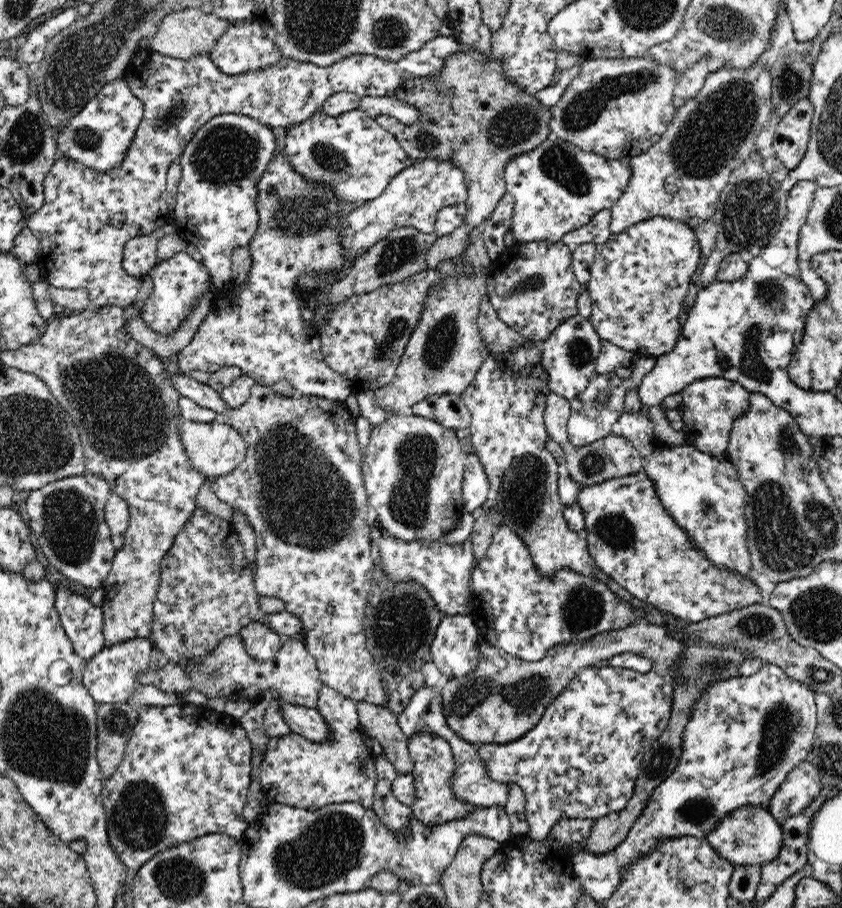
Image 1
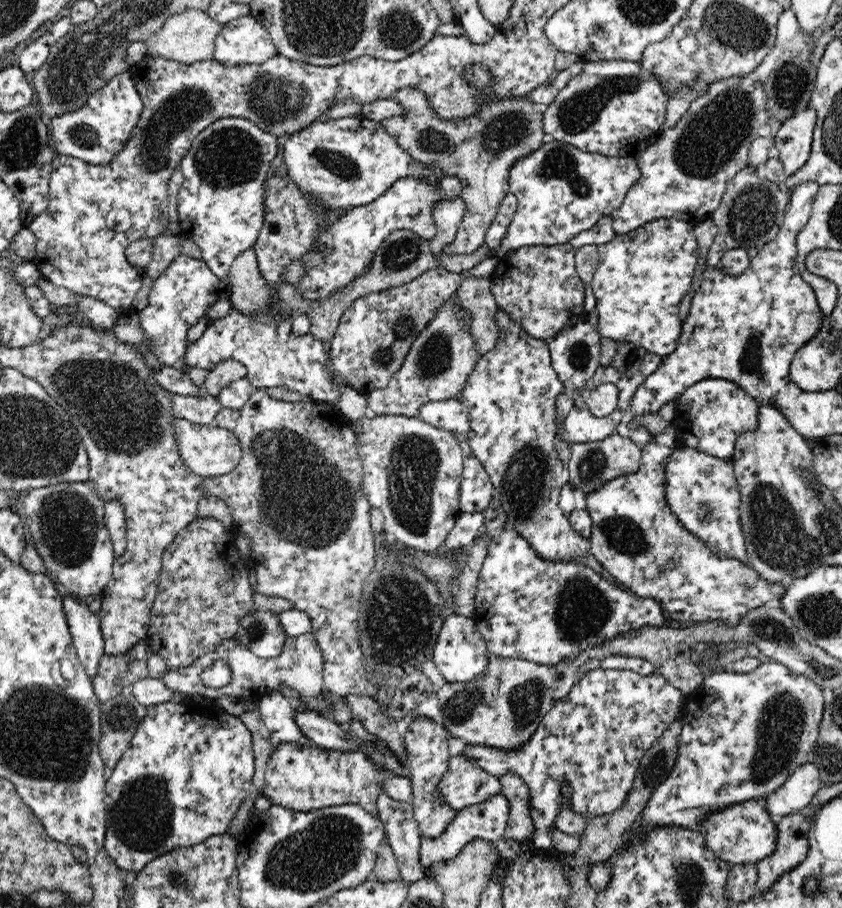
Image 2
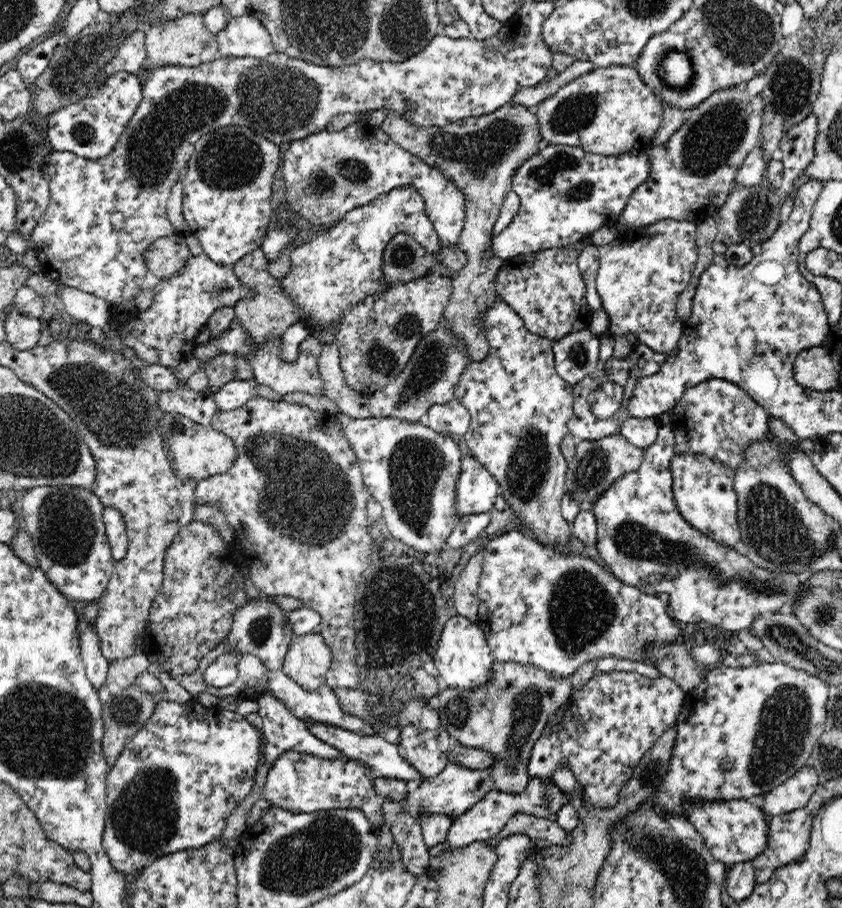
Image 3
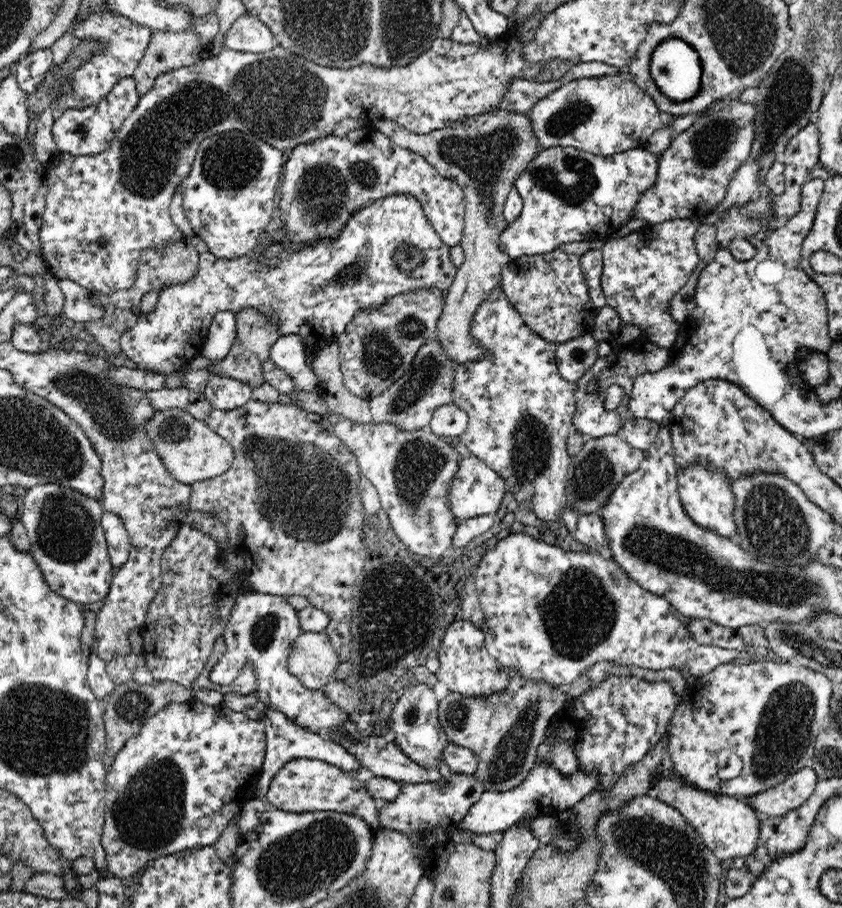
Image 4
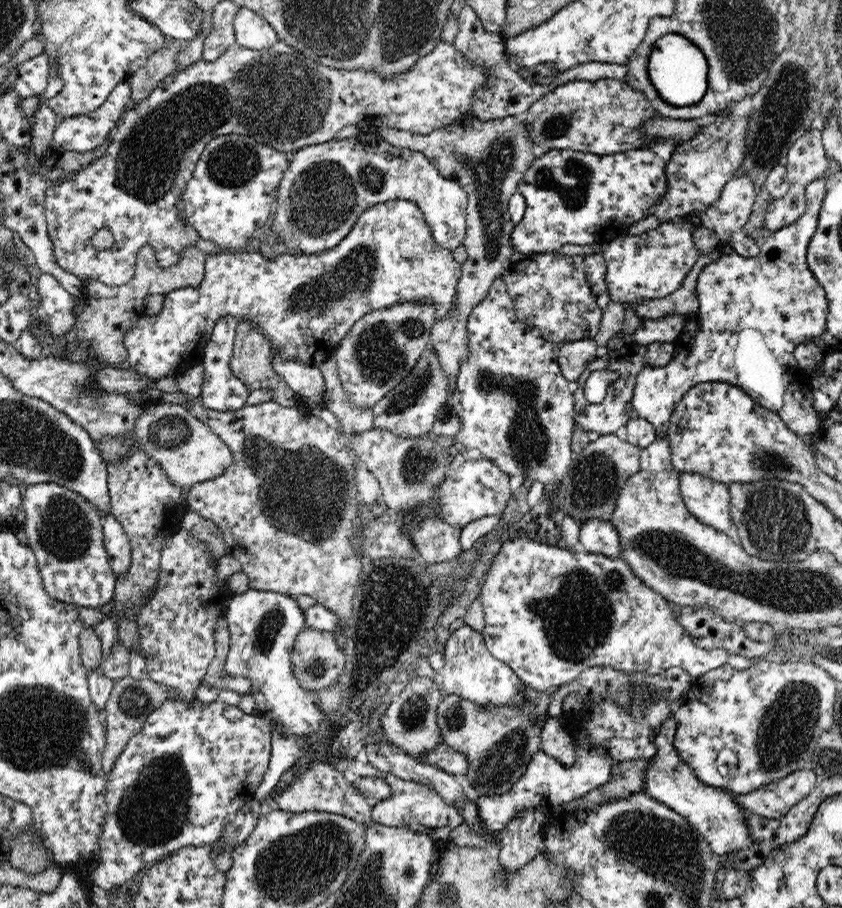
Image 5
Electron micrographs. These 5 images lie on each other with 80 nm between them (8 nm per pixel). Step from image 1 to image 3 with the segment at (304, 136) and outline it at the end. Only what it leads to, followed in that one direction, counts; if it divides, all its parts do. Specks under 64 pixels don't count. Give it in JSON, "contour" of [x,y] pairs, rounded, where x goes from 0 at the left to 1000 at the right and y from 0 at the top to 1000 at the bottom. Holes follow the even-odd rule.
{"contour":[[[425,132],[406,143],[387,139],[363,152],[346,154],[337,165],[335,189],[343,227],[368,247],[397,248],[423,228],[432,227],[462,209],[488,203],[505,218],[505,232],[520,257],[521,273],[538,272],[552,244],[553,219],[542,202],[473,161],[454,142]]]}

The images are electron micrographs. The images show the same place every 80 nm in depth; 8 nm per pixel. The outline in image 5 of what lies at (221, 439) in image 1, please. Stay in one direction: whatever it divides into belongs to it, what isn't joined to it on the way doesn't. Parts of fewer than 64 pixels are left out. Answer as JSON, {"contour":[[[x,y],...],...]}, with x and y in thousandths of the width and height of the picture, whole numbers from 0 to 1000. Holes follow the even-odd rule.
{"contour":[[[209,445],[172,447],[173,456],[162,466],[159,483],[221,543],[234,531],[261,524],[276,511],[273,493],[223,449]]]}

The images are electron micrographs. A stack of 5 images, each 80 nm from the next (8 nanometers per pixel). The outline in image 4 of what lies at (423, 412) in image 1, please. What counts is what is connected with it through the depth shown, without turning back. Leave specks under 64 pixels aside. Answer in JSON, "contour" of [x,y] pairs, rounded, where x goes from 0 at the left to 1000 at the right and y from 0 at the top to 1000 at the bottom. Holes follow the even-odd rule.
{"contour":[[[537,443],[529,447],[520,447],[508,466],[515,478],[523,481],[546,481],[551,478],[557,466],[555,455]]]}

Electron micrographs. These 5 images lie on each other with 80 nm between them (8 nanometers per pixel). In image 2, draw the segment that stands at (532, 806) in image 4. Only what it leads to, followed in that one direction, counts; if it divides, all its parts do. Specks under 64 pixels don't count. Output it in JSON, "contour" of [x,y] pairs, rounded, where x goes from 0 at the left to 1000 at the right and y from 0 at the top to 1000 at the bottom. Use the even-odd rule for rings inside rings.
{"contour":[[[587,876],[581,879],[581,882],[545,892],[537,905],[518,923],[508,923],[500,919],[499,914],[499,955],[504,960],[505,967],[515,968],[513,954],[515,952],[525,952],[525,949],[534,949],[534,947],[542,945],[549,934],[551,934],[551,931],[556,930],[558,925],[574,923],[575,925],[590,926],[599,923],[597,919],[605,904],[605,892],[606,889],[603,889],[600,877]]]}

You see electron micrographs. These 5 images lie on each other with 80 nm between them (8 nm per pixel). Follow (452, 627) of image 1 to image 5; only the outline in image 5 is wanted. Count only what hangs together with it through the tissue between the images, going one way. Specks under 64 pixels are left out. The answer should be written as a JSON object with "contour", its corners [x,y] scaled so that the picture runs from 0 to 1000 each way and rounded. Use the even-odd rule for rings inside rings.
{"contour":[[[555,687],[544,689],[527,709],[527,733],[521,738],[524,760],[526,764],[543,764],[553,771],[558,771],[570,778],[618,774],[618,758],[621,749],[596,728],[589,726],[580,716],[571,695],[558,692]]]}

